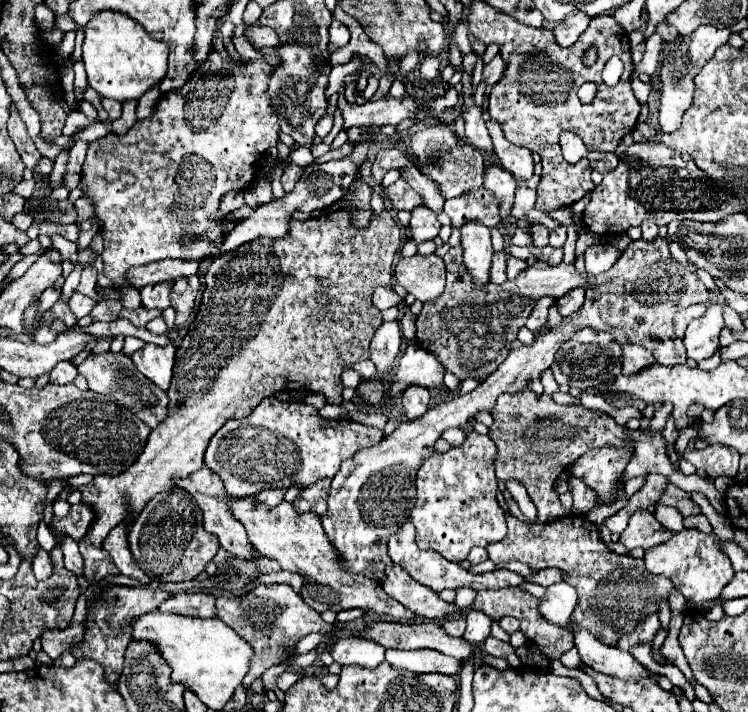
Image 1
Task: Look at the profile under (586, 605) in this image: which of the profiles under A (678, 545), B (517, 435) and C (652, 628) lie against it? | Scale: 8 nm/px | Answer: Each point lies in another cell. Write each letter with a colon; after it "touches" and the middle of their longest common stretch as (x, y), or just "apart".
A: touches (659, 574)
B: touches (556, 519)
C: touches (643, 620)

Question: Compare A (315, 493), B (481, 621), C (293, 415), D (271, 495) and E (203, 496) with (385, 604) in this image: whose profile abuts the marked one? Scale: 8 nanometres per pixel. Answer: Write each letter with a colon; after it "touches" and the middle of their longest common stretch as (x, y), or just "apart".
A: touches (306, 510)
B: apart
C: touches (240, 496)
D: touches (267, 504)
E: touches (247, 534)

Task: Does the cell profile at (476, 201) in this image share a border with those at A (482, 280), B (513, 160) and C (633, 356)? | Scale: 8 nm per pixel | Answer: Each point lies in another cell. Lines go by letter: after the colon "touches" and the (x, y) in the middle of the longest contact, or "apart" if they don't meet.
A: touches (478, 222)
B: apart
C: apart

